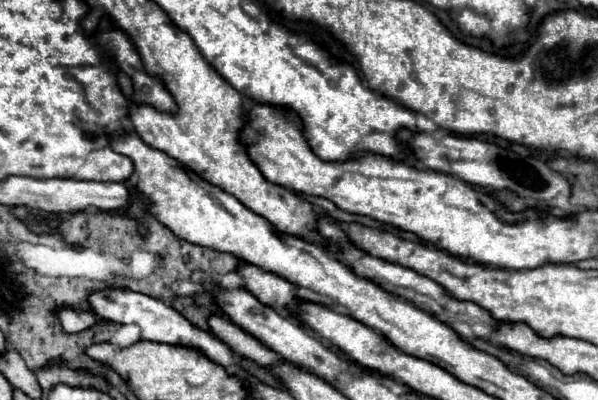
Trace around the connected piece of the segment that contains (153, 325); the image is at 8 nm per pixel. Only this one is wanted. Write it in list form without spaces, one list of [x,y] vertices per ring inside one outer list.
[[[108,288],[96,294],[90,294],[90,304],[94,308],[94,312],[100,318],[118,322],[118,324],[138,324],[142,328],[142,338],[150,340],[150,342],[164,342],[164,344],[180,344],[180,346],[192,346],[202,350],[210,360],[222,364],[230,374],[238,374],[238,366],[234,362],[234,354],[232,350],[218,340],[216,336],[212,336],[206,330],[200,330],[196,326],[192,326],[182,314],[178,314],[172,306],[166,306],[162,300],[132,292],[132,290],[120,290],[120,288]]]

